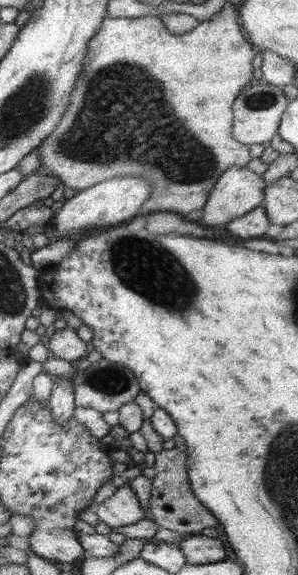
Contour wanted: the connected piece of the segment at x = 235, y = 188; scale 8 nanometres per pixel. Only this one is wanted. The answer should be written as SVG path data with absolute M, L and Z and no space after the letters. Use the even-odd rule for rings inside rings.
M246 166L228 167L220 174L220 177L217 177L216 183L208 192L206 203L202 207L203 213L198 223L202 226L222 229L230 220L256 209L263 200L265 186L262 176L254 174Z

